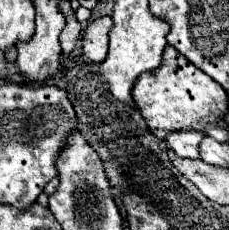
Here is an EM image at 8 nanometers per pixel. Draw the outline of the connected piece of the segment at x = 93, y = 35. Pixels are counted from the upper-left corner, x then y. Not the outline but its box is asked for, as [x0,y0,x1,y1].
[82,18,112,62]

